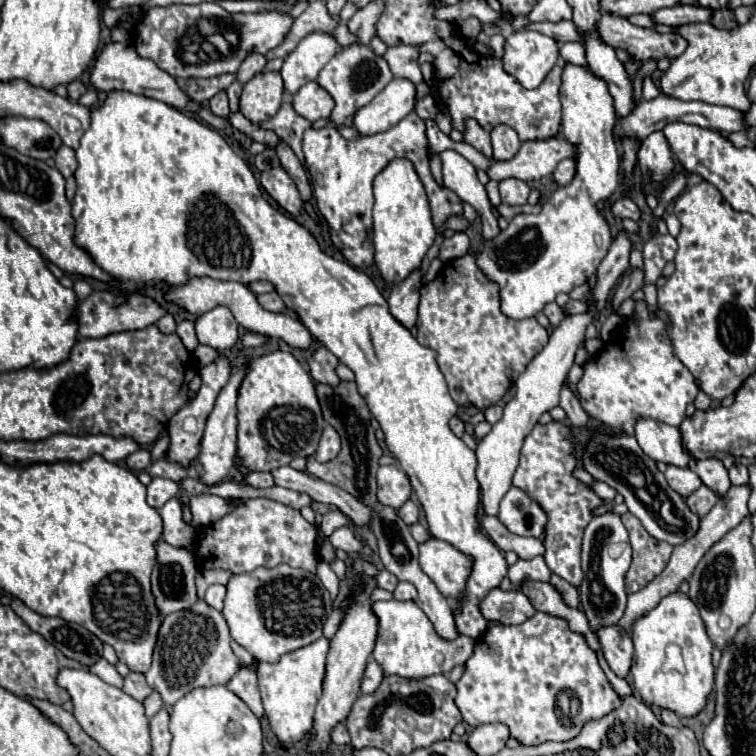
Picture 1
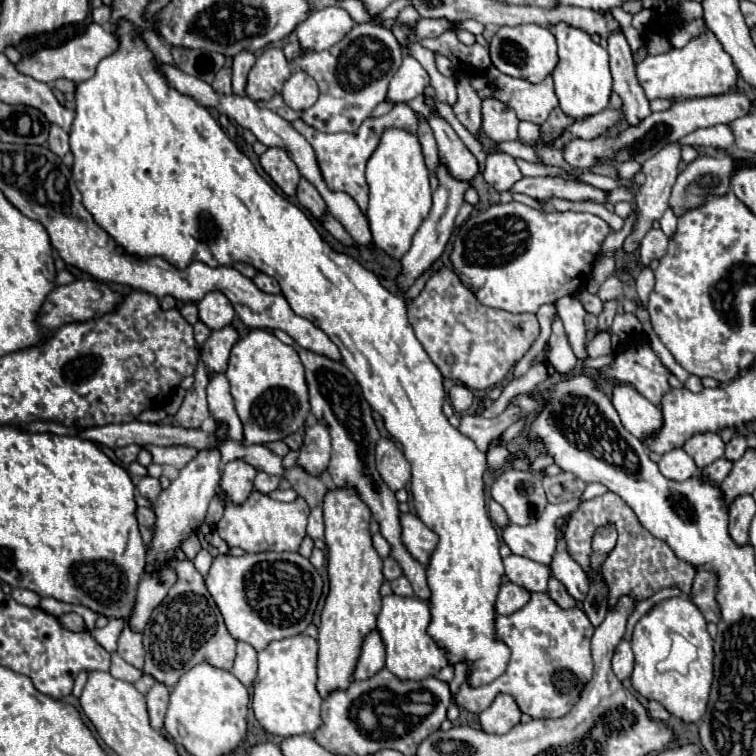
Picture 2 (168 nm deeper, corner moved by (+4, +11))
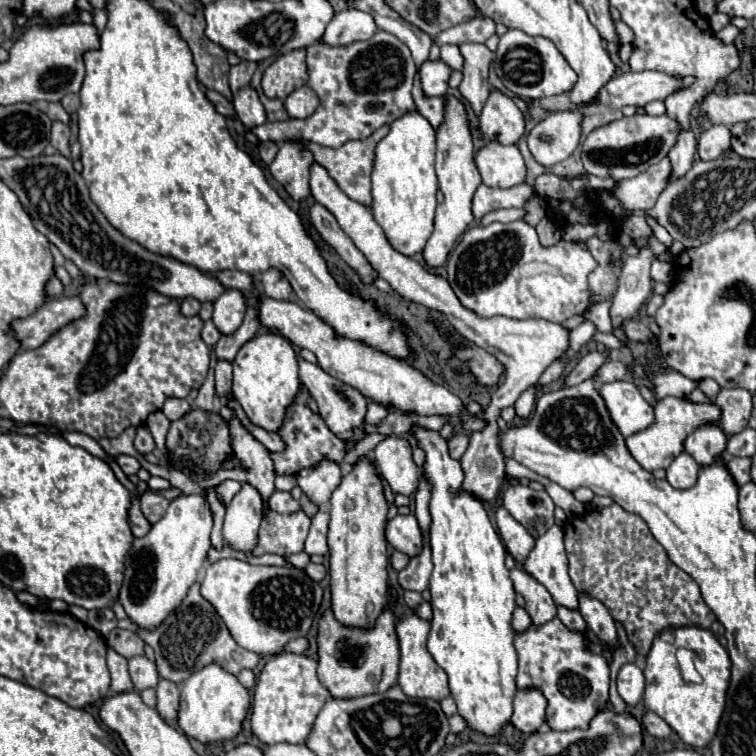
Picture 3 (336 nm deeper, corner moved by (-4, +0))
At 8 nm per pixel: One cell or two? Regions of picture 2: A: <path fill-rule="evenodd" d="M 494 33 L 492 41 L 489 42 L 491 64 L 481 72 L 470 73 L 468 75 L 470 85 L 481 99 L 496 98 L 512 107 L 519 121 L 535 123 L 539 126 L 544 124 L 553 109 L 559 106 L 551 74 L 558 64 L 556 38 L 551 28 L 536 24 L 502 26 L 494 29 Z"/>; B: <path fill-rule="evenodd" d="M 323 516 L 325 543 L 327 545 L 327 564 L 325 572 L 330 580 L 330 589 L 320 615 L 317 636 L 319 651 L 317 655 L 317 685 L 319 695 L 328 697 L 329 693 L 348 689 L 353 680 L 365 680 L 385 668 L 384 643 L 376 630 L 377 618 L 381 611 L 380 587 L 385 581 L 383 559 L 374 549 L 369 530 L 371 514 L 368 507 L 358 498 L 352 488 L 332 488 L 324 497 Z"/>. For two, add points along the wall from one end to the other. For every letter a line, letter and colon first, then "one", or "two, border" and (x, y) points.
A: two, border (491, 64), (509, 76), (524, 78), (531, 82), (539, 82), (550, 74)
B: two, border (375, 630), (372, 630), (363, 639), (359, 659), (352, 673), (353, 679)

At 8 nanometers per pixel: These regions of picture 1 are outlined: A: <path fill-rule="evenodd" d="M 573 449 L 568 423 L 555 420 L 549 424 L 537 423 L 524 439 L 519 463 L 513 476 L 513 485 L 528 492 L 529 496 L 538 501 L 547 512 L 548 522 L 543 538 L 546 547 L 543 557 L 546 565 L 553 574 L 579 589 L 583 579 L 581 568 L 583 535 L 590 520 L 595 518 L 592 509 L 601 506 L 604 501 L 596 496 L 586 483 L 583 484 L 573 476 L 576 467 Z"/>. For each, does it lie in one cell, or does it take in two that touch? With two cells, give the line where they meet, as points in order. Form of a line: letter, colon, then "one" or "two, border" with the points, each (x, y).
A: one

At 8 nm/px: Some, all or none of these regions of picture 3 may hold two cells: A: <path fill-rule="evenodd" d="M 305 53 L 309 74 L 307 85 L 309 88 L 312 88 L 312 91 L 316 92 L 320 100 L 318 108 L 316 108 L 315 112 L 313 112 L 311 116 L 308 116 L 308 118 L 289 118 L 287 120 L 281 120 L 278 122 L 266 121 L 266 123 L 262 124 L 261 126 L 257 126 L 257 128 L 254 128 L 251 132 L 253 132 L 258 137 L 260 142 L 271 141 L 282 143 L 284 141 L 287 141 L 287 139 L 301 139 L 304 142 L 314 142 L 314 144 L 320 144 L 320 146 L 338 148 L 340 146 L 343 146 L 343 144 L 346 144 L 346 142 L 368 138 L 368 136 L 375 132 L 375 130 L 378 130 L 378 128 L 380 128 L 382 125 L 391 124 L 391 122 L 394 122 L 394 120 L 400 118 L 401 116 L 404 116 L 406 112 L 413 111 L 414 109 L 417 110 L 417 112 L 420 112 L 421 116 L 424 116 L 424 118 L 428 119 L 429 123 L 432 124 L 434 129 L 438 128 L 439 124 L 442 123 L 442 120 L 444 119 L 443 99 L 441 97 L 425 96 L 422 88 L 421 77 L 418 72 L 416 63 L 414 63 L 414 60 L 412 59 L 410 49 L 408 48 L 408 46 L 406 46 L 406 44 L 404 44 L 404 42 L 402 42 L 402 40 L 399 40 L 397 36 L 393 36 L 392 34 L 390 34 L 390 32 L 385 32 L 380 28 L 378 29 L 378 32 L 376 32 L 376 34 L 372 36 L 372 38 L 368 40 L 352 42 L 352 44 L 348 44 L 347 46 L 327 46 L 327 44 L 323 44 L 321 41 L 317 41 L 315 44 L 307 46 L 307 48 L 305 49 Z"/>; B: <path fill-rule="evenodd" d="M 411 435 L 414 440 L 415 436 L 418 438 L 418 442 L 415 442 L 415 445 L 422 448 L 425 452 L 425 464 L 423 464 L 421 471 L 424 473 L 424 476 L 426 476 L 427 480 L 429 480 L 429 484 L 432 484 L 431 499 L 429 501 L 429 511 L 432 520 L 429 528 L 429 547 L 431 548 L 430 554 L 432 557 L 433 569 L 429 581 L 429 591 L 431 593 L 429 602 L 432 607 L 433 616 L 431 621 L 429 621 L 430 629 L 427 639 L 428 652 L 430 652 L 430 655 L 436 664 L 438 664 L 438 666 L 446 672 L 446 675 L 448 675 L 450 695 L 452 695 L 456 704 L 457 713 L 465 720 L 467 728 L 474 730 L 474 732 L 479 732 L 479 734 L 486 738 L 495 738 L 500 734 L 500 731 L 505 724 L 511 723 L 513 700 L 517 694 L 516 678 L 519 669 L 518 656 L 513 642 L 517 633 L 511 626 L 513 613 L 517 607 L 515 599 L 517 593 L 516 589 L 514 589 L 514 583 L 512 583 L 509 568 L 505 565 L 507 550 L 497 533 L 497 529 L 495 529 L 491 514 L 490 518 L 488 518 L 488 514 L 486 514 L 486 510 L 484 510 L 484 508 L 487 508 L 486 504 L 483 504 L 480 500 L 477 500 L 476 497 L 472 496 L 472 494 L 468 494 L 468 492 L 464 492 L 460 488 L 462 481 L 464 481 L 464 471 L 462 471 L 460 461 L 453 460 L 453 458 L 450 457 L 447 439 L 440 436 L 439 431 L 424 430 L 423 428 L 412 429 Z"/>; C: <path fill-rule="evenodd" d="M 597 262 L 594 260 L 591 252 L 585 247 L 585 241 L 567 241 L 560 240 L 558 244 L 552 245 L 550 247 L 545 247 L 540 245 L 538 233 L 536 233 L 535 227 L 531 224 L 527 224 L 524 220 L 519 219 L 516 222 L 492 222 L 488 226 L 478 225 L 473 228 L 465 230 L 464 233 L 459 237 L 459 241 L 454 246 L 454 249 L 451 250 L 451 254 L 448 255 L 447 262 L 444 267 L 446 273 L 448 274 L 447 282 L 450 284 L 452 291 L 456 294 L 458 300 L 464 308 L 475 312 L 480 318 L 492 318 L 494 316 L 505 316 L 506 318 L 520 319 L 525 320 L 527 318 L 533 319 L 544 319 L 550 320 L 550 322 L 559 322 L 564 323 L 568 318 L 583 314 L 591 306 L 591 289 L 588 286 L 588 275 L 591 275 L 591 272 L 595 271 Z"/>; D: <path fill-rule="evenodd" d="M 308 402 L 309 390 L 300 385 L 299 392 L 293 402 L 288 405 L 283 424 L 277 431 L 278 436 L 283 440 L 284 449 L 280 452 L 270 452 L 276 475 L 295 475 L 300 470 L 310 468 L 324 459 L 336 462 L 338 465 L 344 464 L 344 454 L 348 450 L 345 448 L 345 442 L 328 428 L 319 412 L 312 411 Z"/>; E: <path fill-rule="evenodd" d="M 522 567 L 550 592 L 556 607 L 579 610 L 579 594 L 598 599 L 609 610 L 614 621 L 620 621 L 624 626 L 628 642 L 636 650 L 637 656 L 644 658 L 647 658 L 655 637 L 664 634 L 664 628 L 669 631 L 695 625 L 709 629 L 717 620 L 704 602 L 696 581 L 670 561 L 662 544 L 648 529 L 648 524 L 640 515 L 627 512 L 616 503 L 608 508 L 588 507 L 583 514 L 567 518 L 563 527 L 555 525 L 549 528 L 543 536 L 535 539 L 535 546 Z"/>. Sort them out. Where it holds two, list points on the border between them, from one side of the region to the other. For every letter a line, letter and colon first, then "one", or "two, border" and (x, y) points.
A: two, border (417, 71), (414, 74), (410, 92), (415, 108)
B: one
C: one
D: one
E: two, border (563, 527), (567, 574), (573, 587), (579, 593)

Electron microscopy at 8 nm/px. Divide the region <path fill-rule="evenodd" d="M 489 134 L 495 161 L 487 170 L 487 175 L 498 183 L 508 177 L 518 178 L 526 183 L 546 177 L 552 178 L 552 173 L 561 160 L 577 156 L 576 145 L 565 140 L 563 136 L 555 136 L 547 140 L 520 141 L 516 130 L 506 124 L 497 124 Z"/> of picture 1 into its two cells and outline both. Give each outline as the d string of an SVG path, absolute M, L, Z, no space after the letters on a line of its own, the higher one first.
M497 124L489 134L495 161L510 160L520 150L520 138L511 126Z
M563 136L547 138L547 140L521 141L520 150L510 160L494 161L487 170L491 180L501 182L512 177L524 182L552 178L556 166L565 160L577 156L576 145L565 140Z

